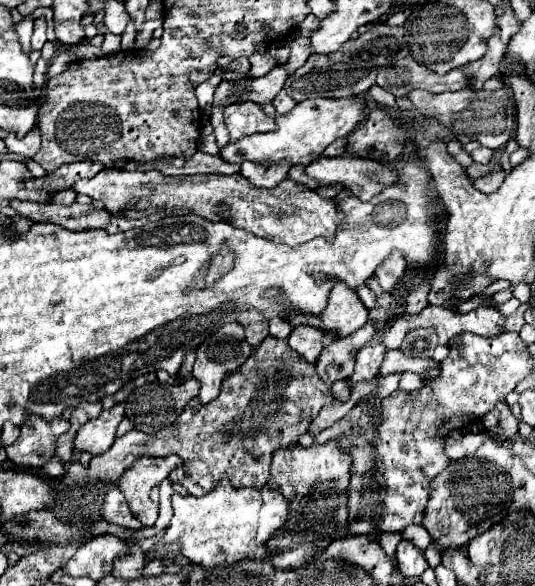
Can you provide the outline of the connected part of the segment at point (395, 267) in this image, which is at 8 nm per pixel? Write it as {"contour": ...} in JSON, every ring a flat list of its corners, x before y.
{"contour":[[394,251,394,255,388,257,388,259,376,269,376,277,378,277,382,289,390,293,390,291,394,289,396,281,404,275,404,271,406,271,406,261,402,259,400,251]]}

